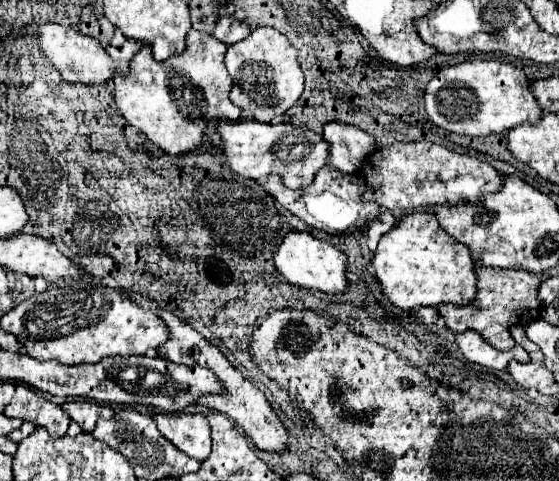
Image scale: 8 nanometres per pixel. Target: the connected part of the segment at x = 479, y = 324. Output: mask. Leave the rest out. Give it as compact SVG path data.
M475 268L477 270L477 298L471 306L453 306L441 304L439 314L445 318L447 326L453 332L477 330L493 348L511 350L515 340L509 332L511 326L527 326L529 322L541 318L541 302L537 298L537 290L541 278L529 274L525 270L503 270L503 268Z

